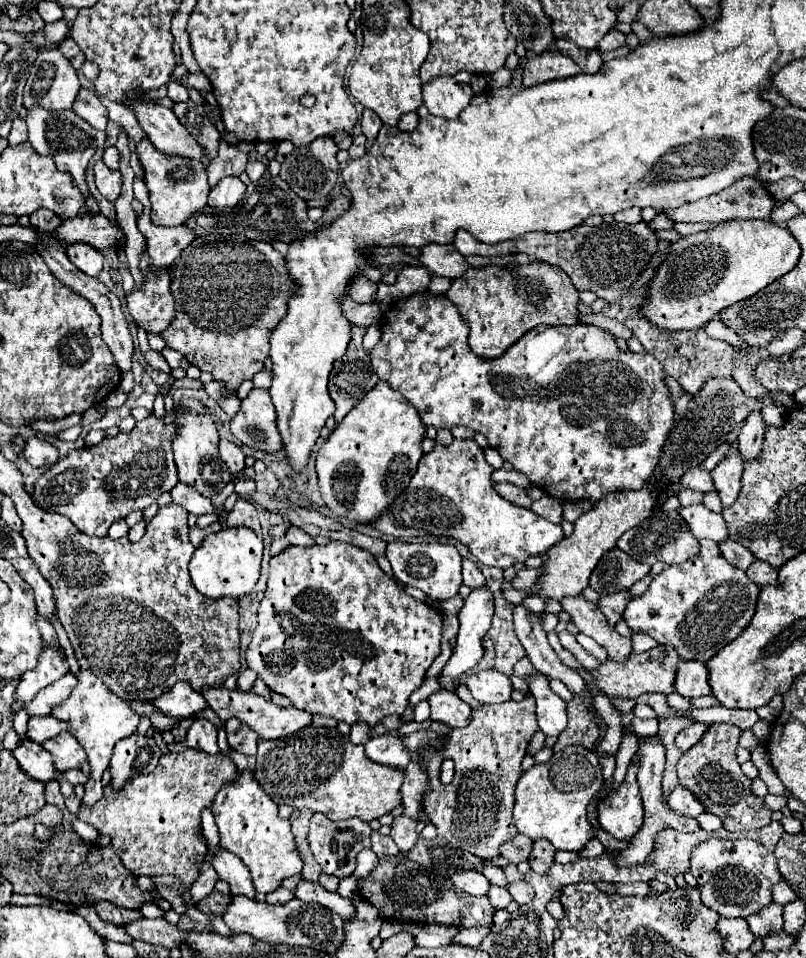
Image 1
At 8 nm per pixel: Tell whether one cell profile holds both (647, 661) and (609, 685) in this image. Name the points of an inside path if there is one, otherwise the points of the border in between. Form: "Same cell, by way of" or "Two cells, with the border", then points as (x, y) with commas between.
Same cell, by way of (627, 672)

